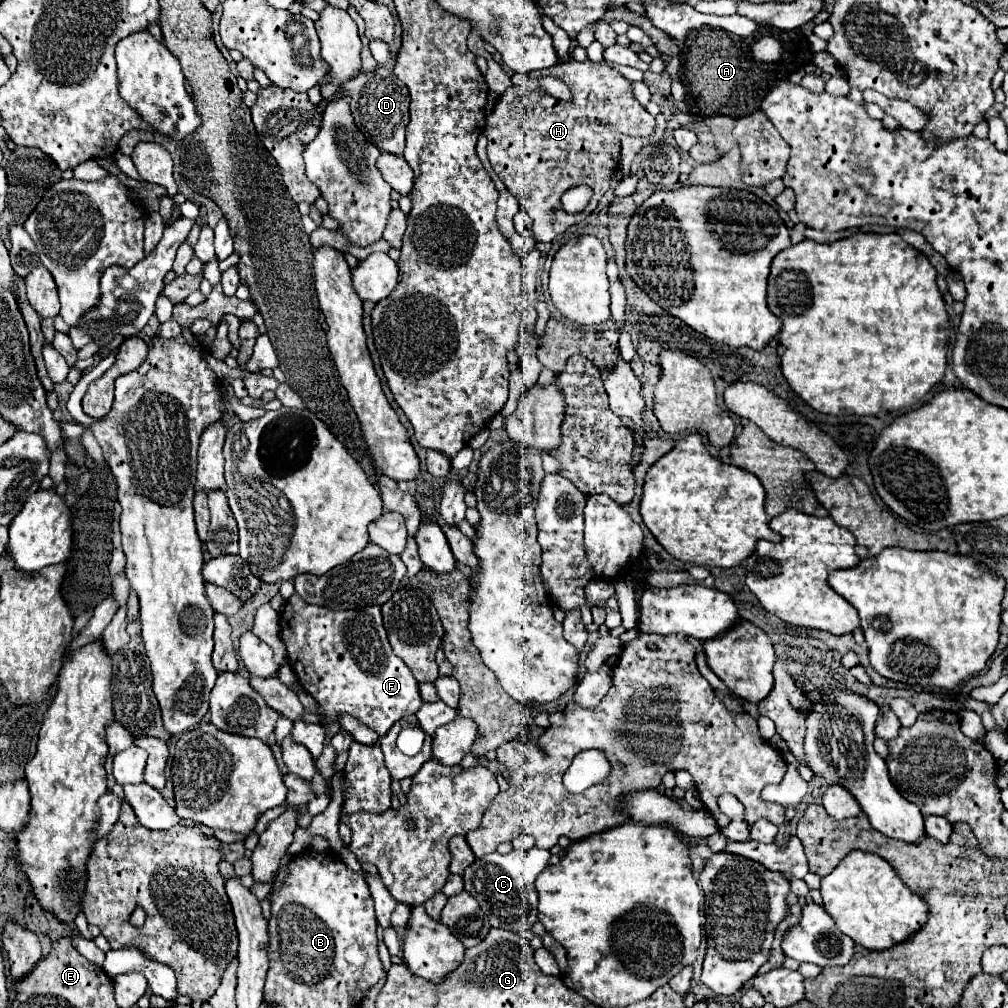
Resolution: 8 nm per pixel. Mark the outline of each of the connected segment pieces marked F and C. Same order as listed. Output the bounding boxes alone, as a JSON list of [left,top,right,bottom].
[[280,594,422,786],[464,848,552,932]]

